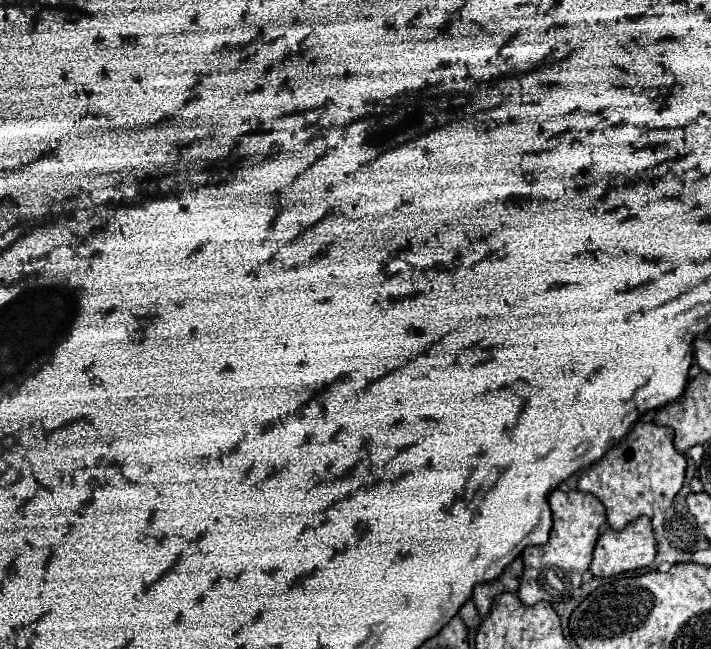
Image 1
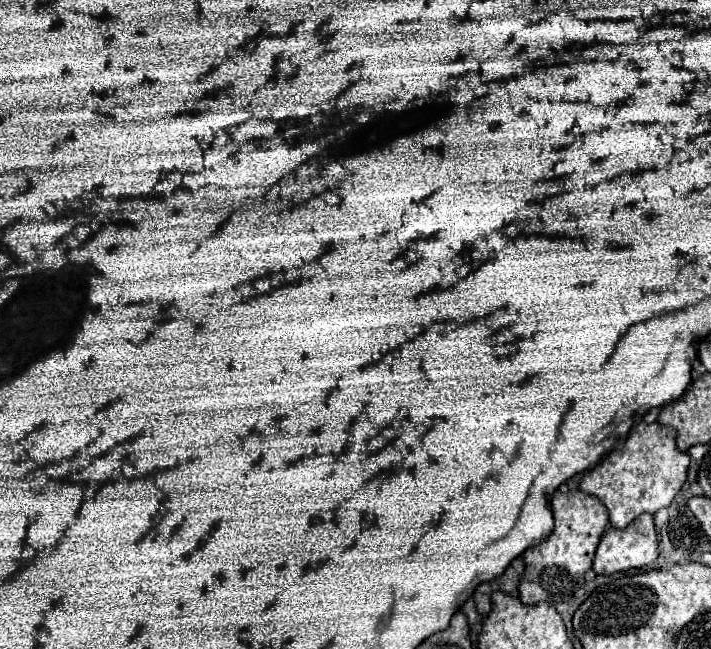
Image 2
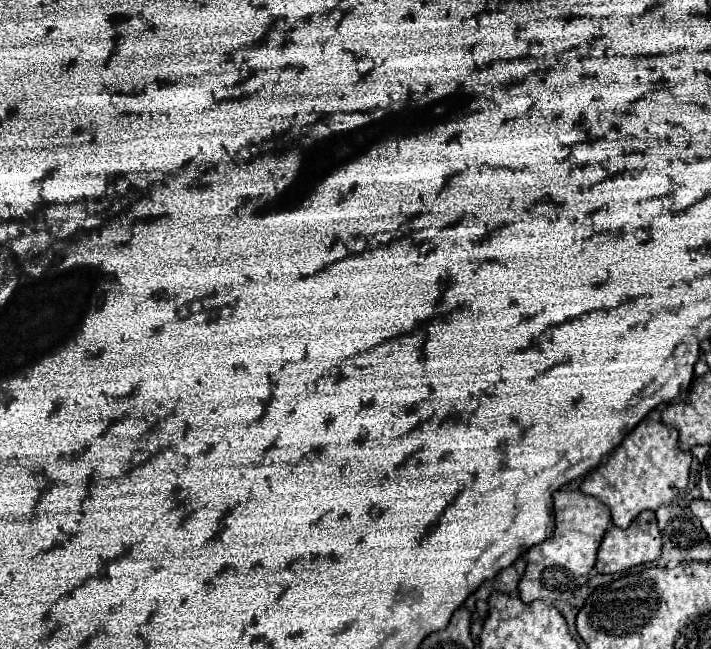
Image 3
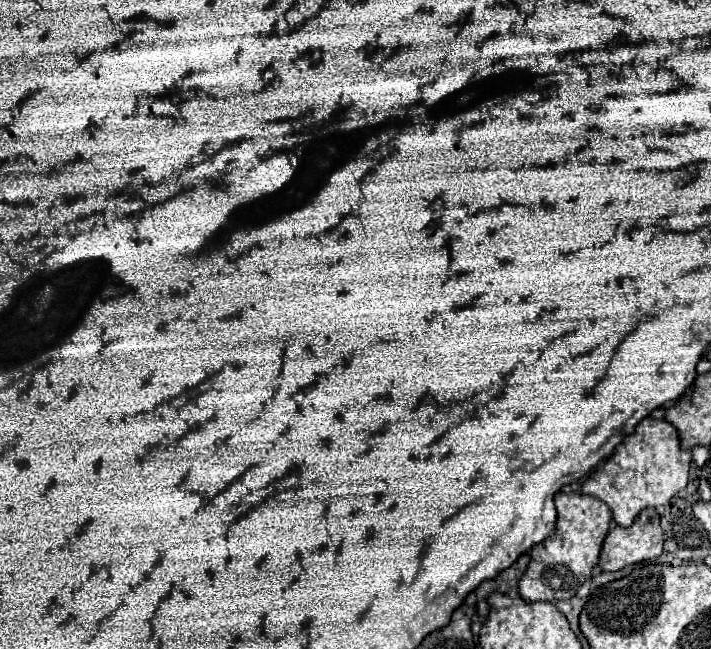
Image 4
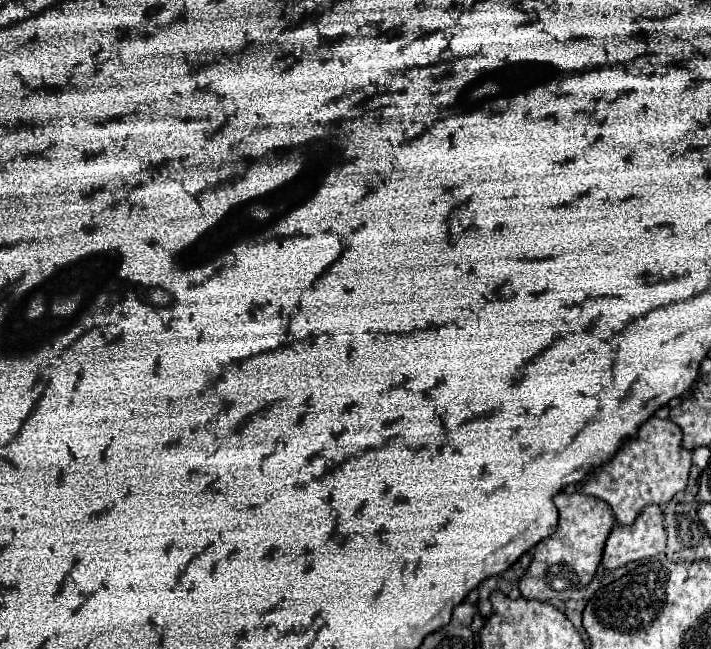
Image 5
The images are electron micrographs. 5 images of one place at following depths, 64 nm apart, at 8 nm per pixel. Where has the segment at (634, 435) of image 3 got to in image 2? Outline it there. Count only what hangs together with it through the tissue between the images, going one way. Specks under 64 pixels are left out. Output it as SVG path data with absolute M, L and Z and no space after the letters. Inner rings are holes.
M640 422L598 466L584 474L580 490L598 496L604 502L614 528L626 528L644 512L656 514L660 508L668 508L674 496L680 492L682 484L686 482L690 456L676 448L674 438L676 430L672 426Z

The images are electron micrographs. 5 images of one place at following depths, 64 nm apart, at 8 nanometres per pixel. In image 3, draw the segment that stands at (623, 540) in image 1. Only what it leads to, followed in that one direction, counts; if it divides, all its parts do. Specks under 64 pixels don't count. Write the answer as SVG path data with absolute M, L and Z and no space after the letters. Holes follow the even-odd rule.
M642 512L626 530L616 528L616 526L608 528L598 550L596 570L600 574L614 574L614 572L622 572L622 570L628 570L640 564L648 564L660 556L660 550L662 550L662 540L660 540L656 516L654 512Z

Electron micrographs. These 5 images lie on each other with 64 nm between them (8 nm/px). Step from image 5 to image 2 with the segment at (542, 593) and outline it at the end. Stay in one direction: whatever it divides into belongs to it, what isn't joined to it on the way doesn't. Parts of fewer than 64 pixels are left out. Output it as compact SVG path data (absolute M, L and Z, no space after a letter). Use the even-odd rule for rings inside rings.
M574 490L568 494L554 492L552 496L552 512L554 512L554 532L544 544L532 546L524 552L526 572L520 580L518 592L524 604L536 602L562 602L570 600L574 592L584 584L584 574L590 570L596 546L600 536L608 524L608 510L604 504L586 492Z

